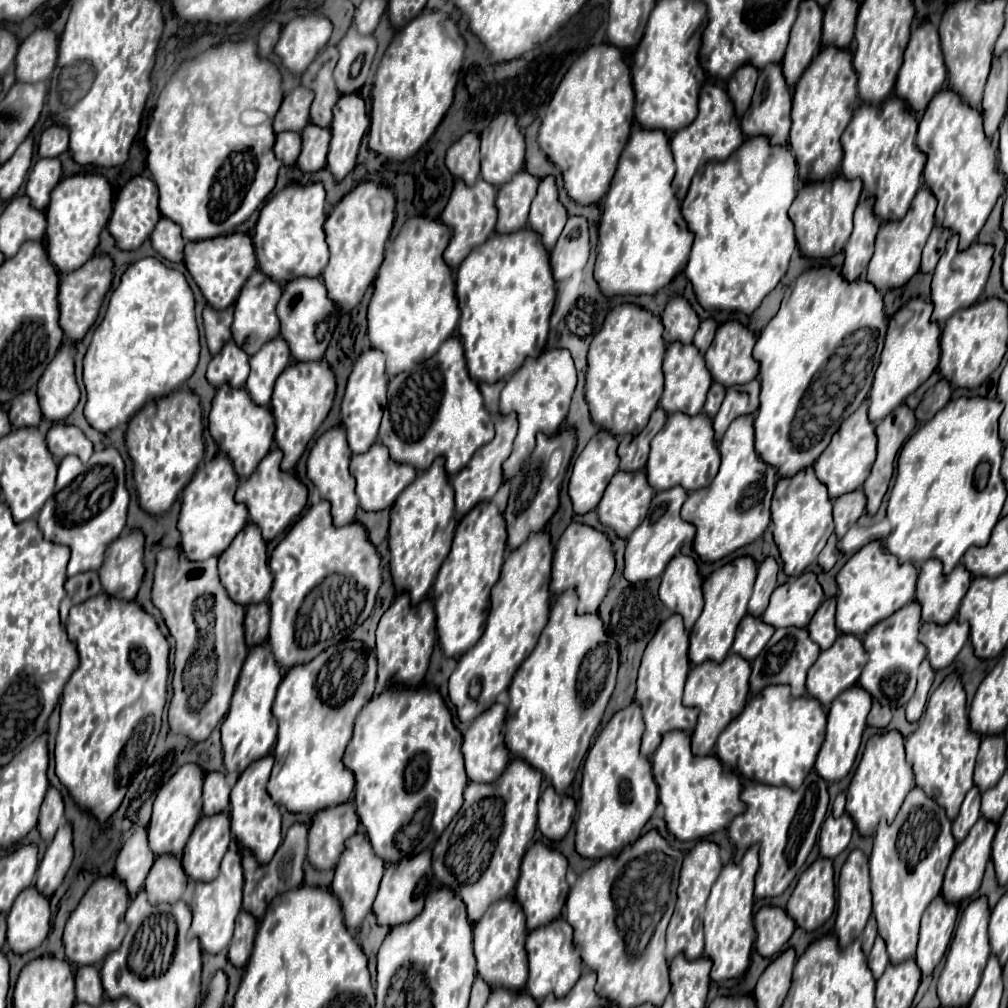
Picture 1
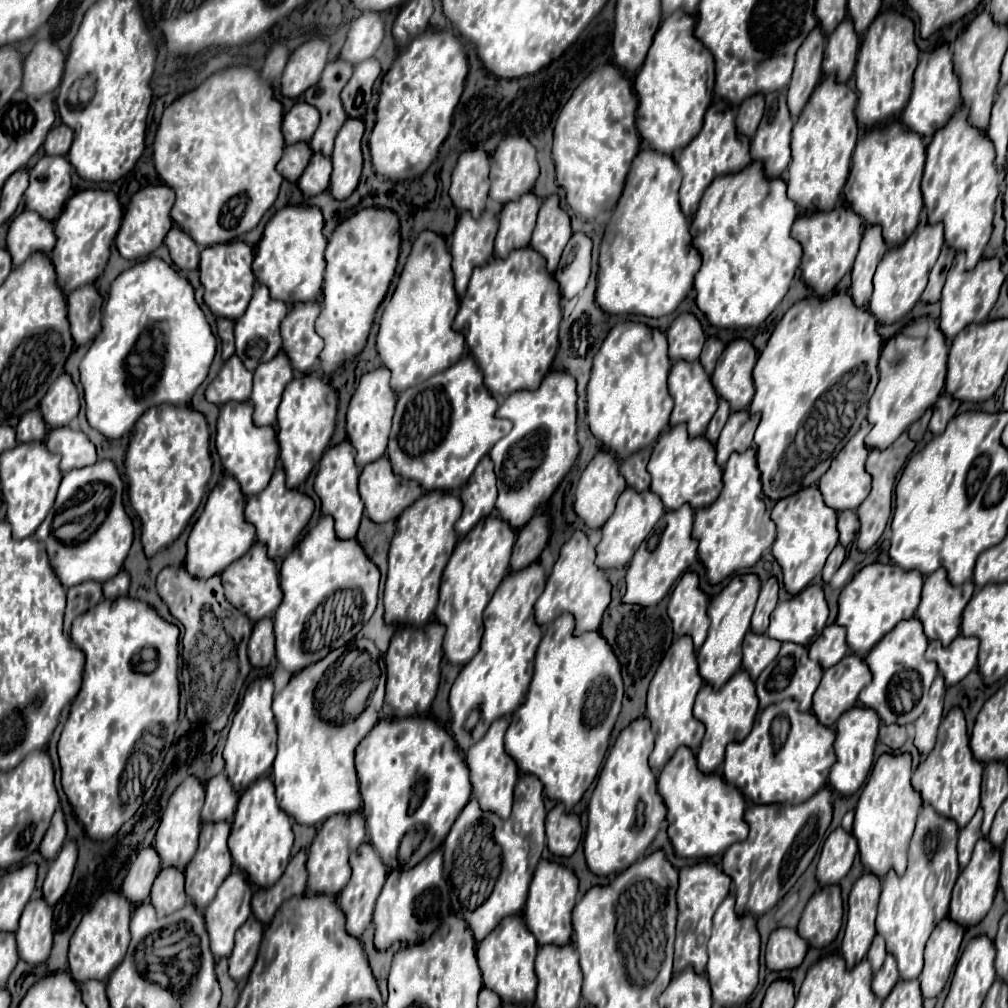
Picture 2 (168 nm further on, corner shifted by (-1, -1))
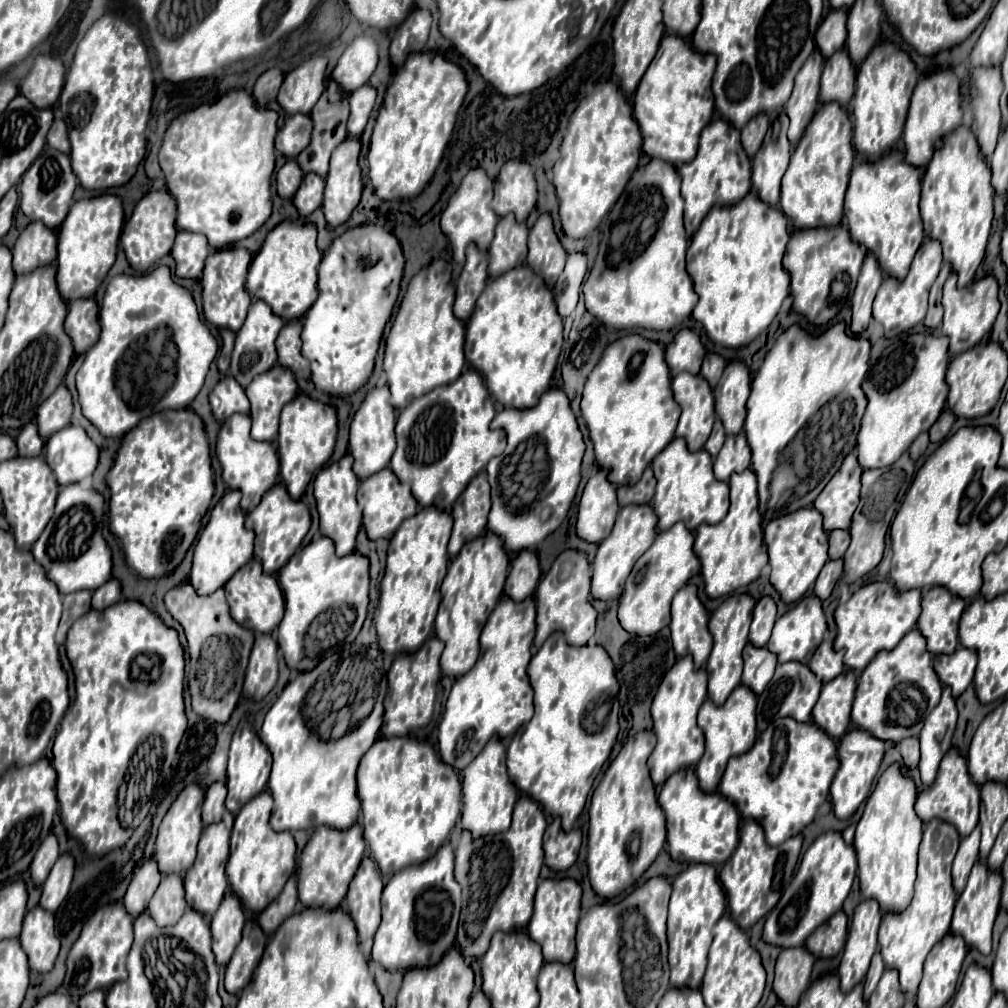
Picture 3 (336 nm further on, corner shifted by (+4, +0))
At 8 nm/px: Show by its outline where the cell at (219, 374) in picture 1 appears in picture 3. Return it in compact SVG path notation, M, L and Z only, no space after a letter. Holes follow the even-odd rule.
M224 375L208 395L214 417L222 423L232 413L250 413L250 403L244 387L236 383L232 375Z

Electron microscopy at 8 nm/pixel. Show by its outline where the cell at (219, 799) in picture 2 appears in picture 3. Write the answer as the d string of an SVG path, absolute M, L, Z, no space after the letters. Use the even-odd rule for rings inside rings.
M212 783L206 789L204 807L202 807L202 823L204 825L218 823L222 819L222 815L226 811L224 799L226 799L226 785L224 783Z

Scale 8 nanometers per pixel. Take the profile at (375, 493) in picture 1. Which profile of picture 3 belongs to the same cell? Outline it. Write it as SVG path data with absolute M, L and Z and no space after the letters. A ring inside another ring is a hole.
M384 467L382 471L370 475L368 479L360 481L360 489L358 489L358 505L362 507L362 521L364 521L364 527L366 527L366 533L368 537L372 539L380 539L380 537L392 537L394 531L400 527L400 523L406 519L406 517L412 517L416 515L418 511L418 503L416 499L412 497L410 493L410 485L406 485L406 491L398 491L398 479L396 475Z

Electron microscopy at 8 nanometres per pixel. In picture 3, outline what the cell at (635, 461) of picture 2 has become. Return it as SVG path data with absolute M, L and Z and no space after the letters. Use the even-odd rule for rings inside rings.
M646 467L642 477L638 479L638 483L634 483L634 485L618 485L616 493L618 493L620 507L630 505L630 503L650 503L652 497L654 497L654 487L656 487L656 479L652 475L652 469Z

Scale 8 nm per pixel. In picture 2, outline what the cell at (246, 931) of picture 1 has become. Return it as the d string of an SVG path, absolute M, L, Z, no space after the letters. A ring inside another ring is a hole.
M249 916L247 922L241 926L241 930L237 930L235 950L229 956L229 974L235 982L241 982L249 976L253 962L257 960L261 938L263 938L263 924L255 916Z

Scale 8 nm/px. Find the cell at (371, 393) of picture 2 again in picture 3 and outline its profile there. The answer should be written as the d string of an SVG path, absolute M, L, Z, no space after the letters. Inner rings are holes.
M374 387L364 395L364 401L360 403L358 411L352 417L350 423L350 455L354 457L354 473L362 481L364 477L370 477L372 473L378 473L384 469L396 449L394 439L394 425L396 425L396 409L390 405L390 393L388 387Z

